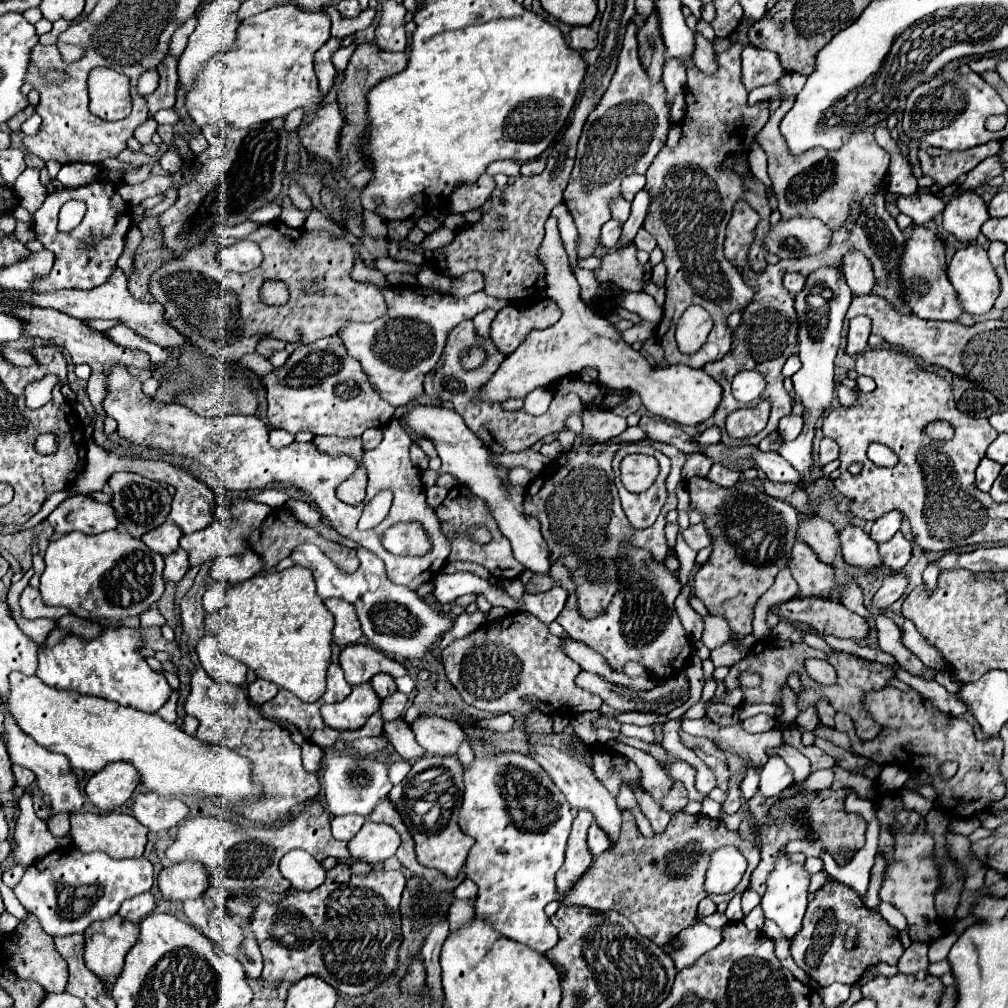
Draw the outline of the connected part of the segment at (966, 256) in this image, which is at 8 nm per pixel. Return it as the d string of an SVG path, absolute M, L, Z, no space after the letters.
M970 244L958 250L952 256L946 274L968 314L980 316L994 306L1000 292L1000 280L982 246Z

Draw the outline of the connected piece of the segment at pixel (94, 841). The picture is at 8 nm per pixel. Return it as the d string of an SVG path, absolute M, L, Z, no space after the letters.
M78 812L70 814L72 824L72 838L80 852L106 852L108 856L120 860L120 858L140 858L146 846L146 834L148 830L128 814L92 814L92 812Z

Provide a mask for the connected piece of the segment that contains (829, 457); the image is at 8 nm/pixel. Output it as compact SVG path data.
M824 438L820 442L819 447L819 462L820 467L824 467L828 463L834 461L839 457L840 448L838 444L831 438Z

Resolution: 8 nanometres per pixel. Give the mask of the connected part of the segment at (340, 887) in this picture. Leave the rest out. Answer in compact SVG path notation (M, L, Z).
M338 862L332 870L326 872L324 884L320 884L316 890L300 892L288 888L286 896L280 902L274 904L260 902L254 908L246 928L252 930L252 934L256 936L260 952L264 956L262 980L270 984L278 984L278 982L294 984L306 974L316 974L344 996L362 996L378 988L398 966L398 950L402 944L400 896L404 884L406 878L402 872L372 870L368 874L356 876L350 872L348 864Z

